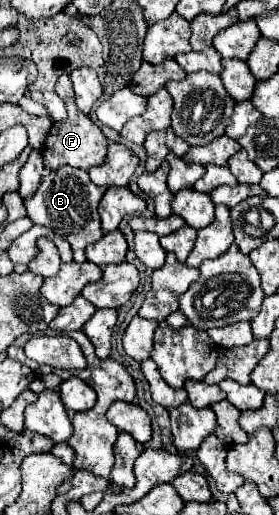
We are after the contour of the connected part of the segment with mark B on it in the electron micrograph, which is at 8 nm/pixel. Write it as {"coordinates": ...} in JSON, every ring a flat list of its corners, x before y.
{"coordinates":[[60,167,56,171,46,171,42,175,40,187,34,191,32,197,24,199,24,205,28,209,28,217,32,223,52,229,58,237,66,239,72,247,72,257,76,263,84,263,84,249,90,243,96,243,102,239,100,229,100,215,98,215,98,203,108,187,98,187,90,181,88,173,74,167]]}

